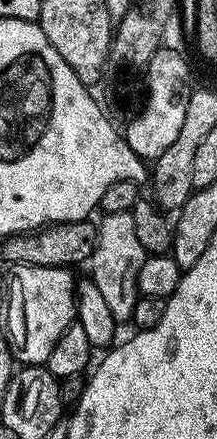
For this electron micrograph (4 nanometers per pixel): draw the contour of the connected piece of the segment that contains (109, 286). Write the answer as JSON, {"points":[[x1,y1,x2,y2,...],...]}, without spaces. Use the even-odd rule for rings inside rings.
{"points":[[107,212,101,217,102,224,97,225,98,241,88,261,89,279,92,280,112,312,117,322,129,321,134,314,134,307,140,295,138,275,140,266,144,266,148,253,136,238,136,226,133,225,133,214,129,212]]}

